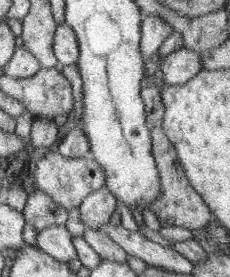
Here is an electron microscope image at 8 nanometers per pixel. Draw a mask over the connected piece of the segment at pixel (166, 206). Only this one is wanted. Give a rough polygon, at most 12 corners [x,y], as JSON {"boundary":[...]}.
{"boundary":[[141,88],[159,179],[146,208],[164,227],[206,228],[213,216],[162,129],[161,88]]}

